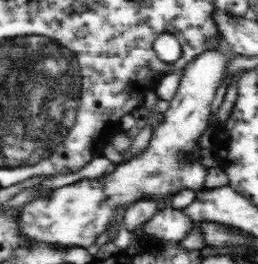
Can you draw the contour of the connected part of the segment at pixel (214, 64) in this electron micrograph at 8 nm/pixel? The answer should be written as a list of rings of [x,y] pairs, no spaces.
[[[210,47],[200,53],[194,60],[184,65],[179,75],[179,87],[169,101],[169,107],[162,114],[164,123],[155,127],[150,145],[142,154],[132,158],[128,163],[118,164],[116,171],[102,179],[86,179],[74,185],[54,188],[48,199],[36,199],[24,205],[20,215],[20,228],[24,235],[34,243],[43,241],[55,247],[79,245],[89,248],[97,237],[106,230],[108,223],[116,217],[118,205],[133,205],[142,199],[164,199],[176,195],[180,189],[194,189],[200,192],[206,189],[204,177],[206,169],[200,163],[180,165],[178,153],[196,151],[198,139],[206,129],[210,117],[210,105],[216,97],[218,88],[225,79],[230,61],[230,50],[222,47]]]

